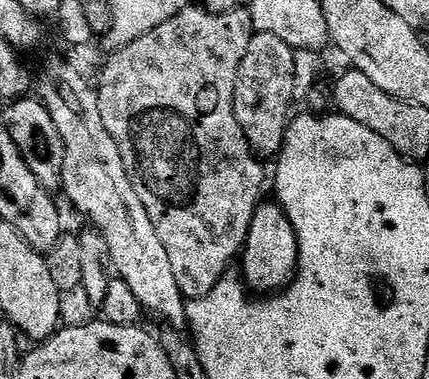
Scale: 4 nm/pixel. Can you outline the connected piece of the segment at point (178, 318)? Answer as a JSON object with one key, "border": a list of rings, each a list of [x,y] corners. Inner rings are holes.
{"border":[[[50,60],[42,68],[42,77],[36,80],[36,96],[52,114],[60,138],[64,138],[64,174],[61,191],[91,220],[96,231],[103,236],[110,251],[113,271],[117,279],[128,282],[132,294],[140,302],[143,313],[159,316],[175,330],[188,324],[188,304],[180,286],[176,286],[176,273],[140,202],[140,194],[132,186],[124,170],[124,158],[100,118],[98,93],[70,64],[62,60]],[[38,88],[38,92],[37,92]],[[118,271],[118,272],[117,272]]]}

